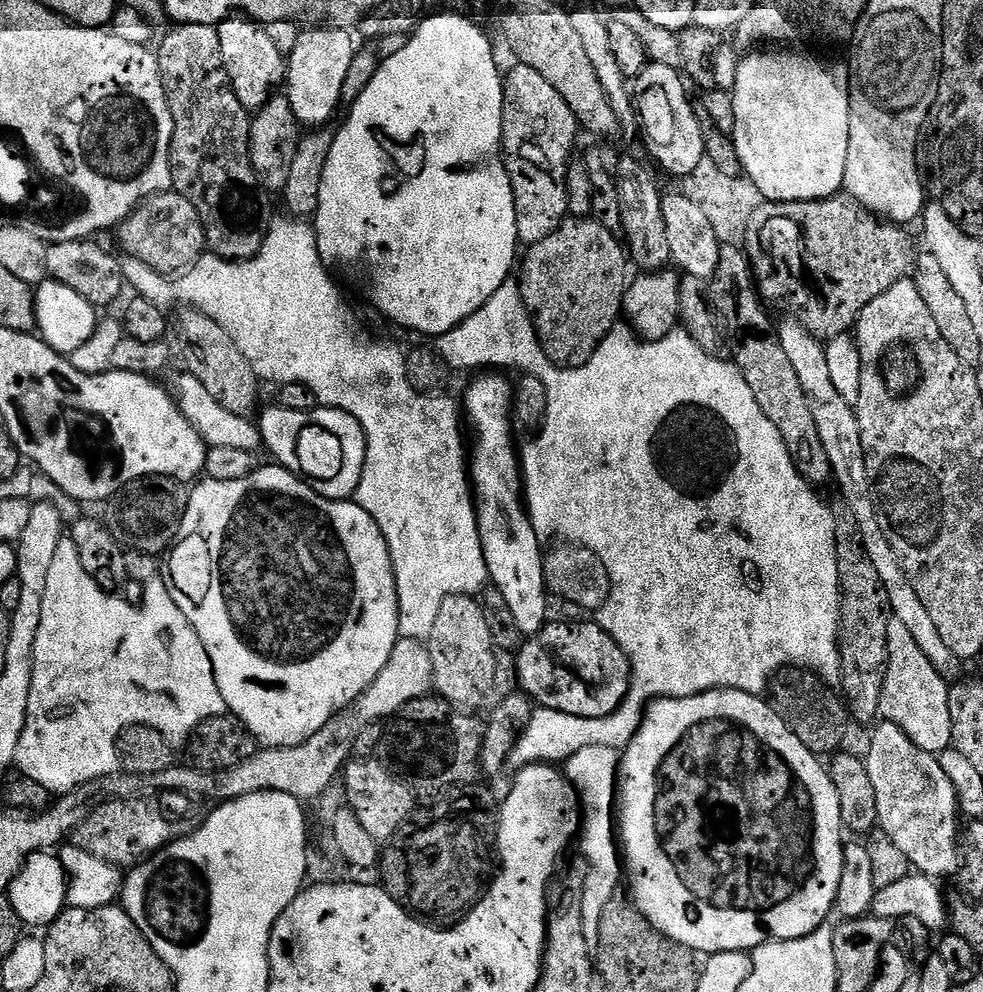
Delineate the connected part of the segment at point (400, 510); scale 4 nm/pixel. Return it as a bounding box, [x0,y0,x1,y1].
[120,218,489,642]

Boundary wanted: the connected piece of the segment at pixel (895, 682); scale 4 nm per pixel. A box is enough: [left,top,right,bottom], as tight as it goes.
[880,618,952,754]

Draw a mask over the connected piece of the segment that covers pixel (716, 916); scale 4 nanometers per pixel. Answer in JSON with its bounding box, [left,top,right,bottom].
[618,688,846,953]

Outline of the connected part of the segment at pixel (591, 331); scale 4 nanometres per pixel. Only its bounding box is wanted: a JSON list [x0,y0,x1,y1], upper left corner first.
[518,218,630,368]

